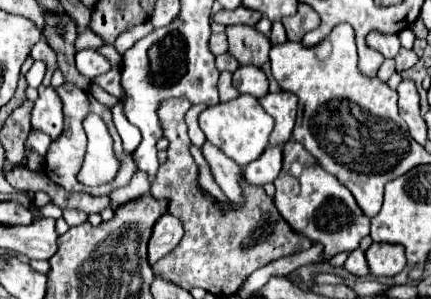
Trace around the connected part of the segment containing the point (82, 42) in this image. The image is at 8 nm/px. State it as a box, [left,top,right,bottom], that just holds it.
[77,29,105,51]

